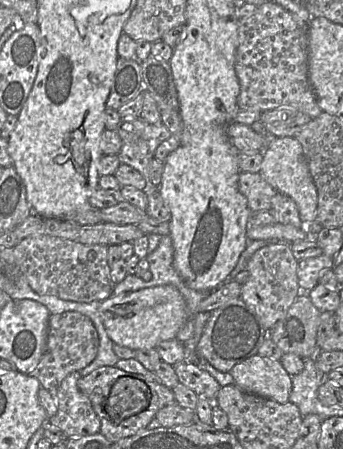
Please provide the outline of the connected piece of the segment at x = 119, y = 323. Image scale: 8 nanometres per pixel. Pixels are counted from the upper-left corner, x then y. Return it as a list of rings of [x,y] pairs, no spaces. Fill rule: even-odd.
[[[159,285],[138,291],[112,295],[101,302],[99,312],[109,338],[132,350],[155,348],[163,341],[175,339],[189,318],[186,301],[172,285]]]

